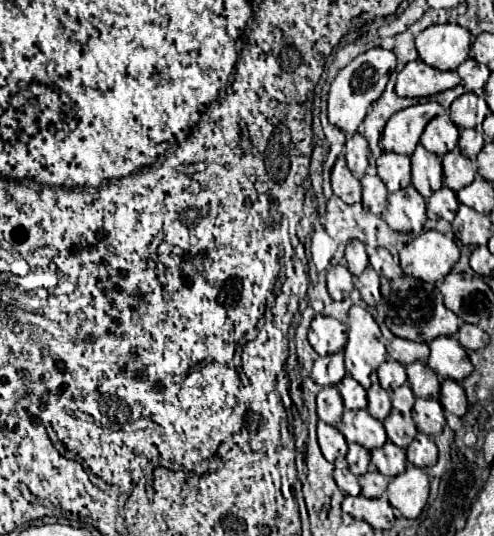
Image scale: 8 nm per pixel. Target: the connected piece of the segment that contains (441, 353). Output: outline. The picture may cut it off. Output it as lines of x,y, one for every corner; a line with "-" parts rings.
455,336
435,338
429,342
429,348
431,348
431,354
427,364
439,376
463,380
473,370
465,348
457,342

